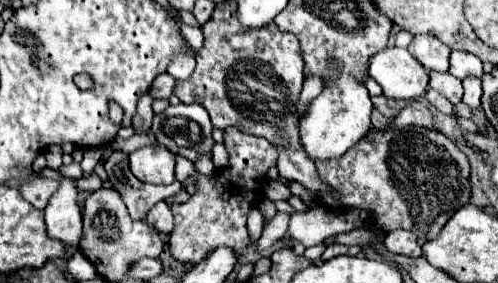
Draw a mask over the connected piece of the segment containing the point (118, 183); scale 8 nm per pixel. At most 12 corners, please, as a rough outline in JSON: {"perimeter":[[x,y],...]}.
{"perimeter":[[112,153],[106,167],[130,215],[142,221],[156,203],[182,189],[138,181],[128,155]]}

